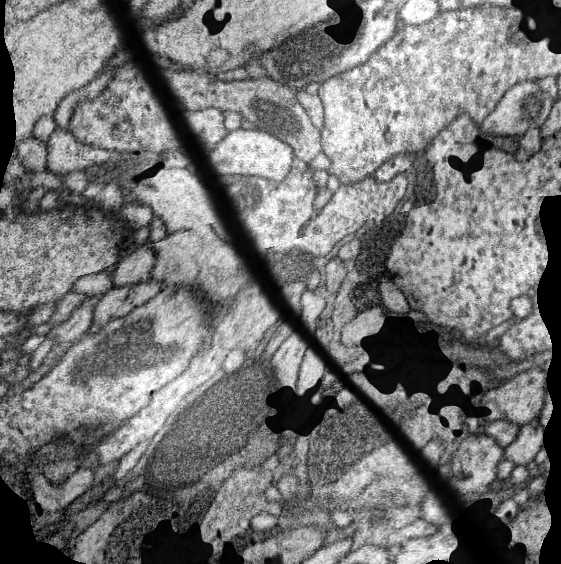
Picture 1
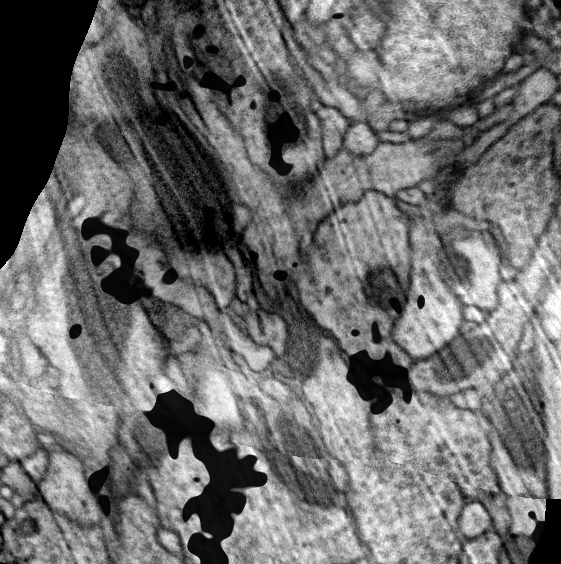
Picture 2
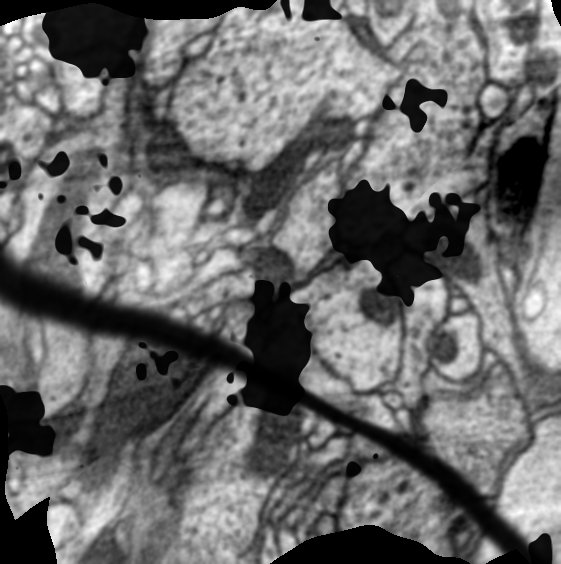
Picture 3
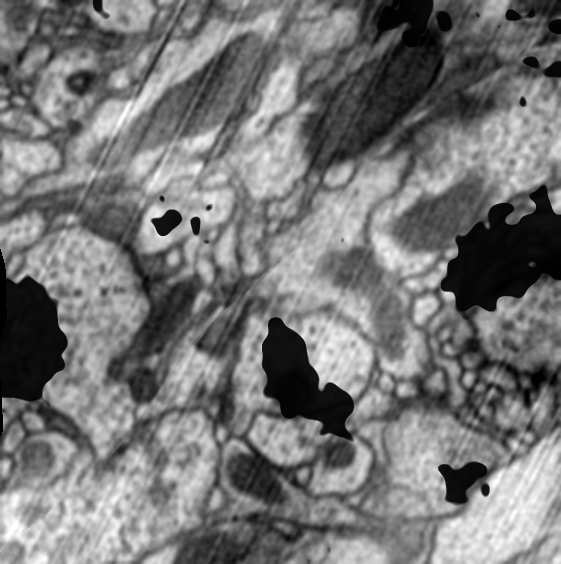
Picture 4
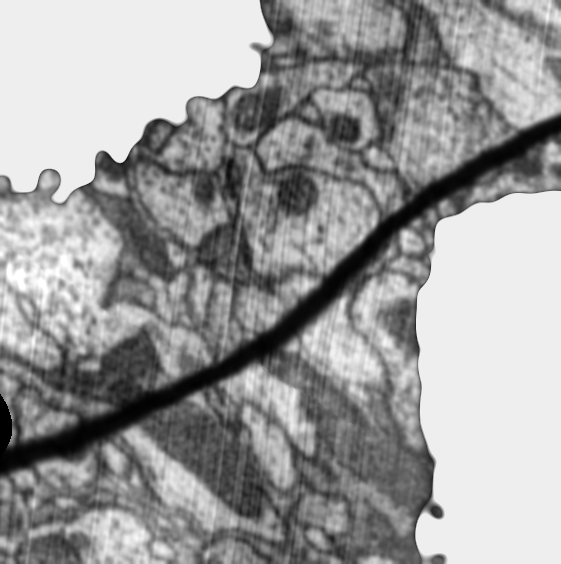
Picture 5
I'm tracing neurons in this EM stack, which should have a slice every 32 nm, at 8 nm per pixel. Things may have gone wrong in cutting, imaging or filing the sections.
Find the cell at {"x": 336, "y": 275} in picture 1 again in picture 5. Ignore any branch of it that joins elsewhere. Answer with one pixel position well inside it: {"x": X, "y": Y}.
{"x": 179, "y": 286}

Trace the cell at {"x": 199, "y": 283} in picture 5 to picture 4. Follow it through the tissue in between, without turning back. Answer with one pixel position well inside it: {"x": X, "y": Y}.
{"x": 225, "y": 256}

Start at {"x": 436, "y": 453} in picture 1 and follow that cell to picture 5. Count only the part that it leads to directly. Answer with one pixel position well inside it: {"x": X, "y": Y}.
{"x": 115, "y": 460}

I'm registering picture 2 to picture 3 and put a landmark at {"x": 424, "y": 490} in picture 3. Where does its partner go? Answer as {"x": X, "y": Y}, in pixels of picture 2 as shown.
{"x": 487, "y": 59}

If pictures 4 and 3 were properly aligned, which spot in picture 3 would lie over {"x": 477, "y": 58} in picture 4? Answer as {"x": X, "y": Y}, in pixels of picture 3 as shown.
{"x": 152, "y": 465}

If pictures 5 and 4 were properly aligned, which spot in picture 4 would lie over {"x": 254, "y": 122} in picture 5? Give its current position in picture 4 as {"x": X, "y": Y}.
{"x": 246, "y": 463}

